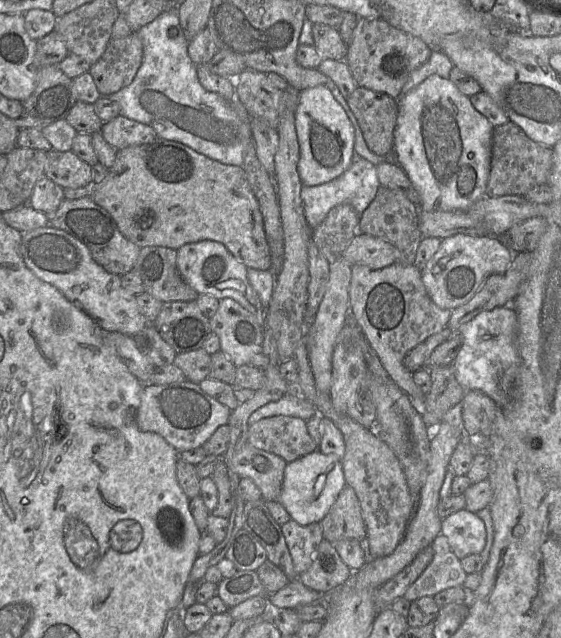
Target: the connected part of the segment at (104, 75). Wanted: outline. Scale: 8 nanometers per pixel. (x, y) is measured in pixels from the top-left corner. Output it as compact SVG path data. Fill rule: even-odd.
M132 32L126 37L109 40L101 57L91 65L89 73L101 96L108 96L130 85L142 64L143 44L138 33Z

